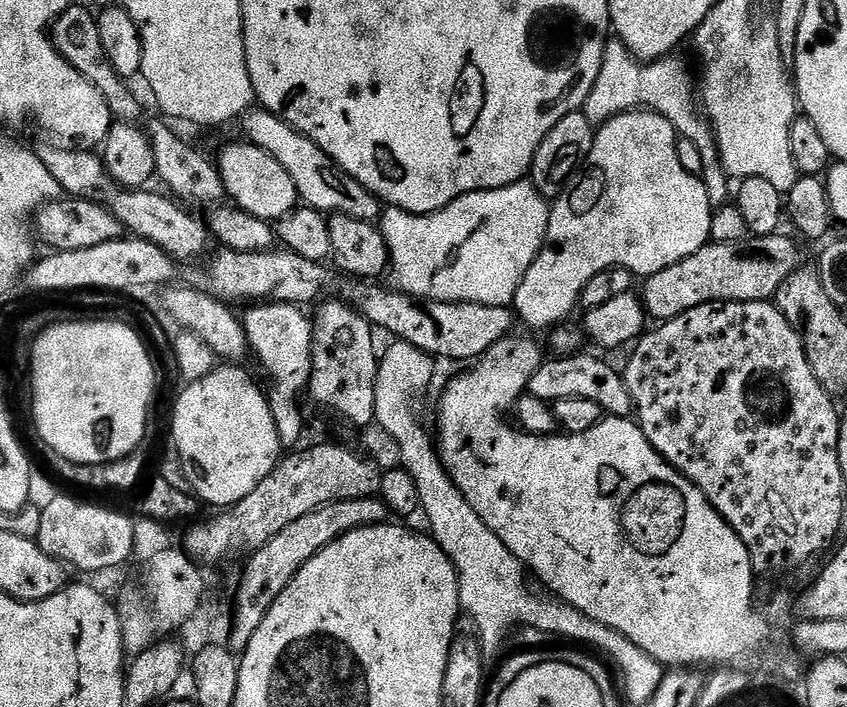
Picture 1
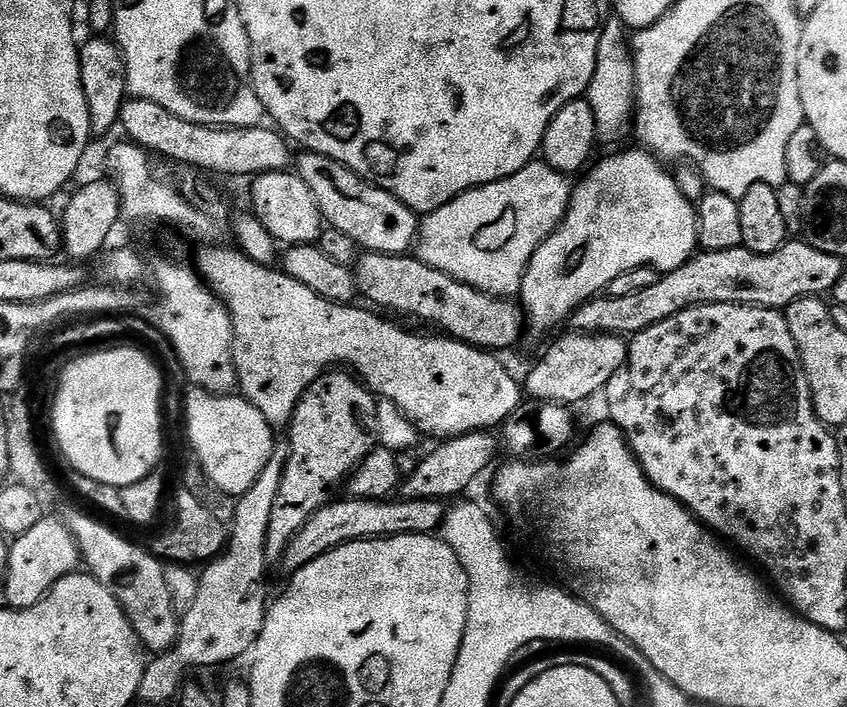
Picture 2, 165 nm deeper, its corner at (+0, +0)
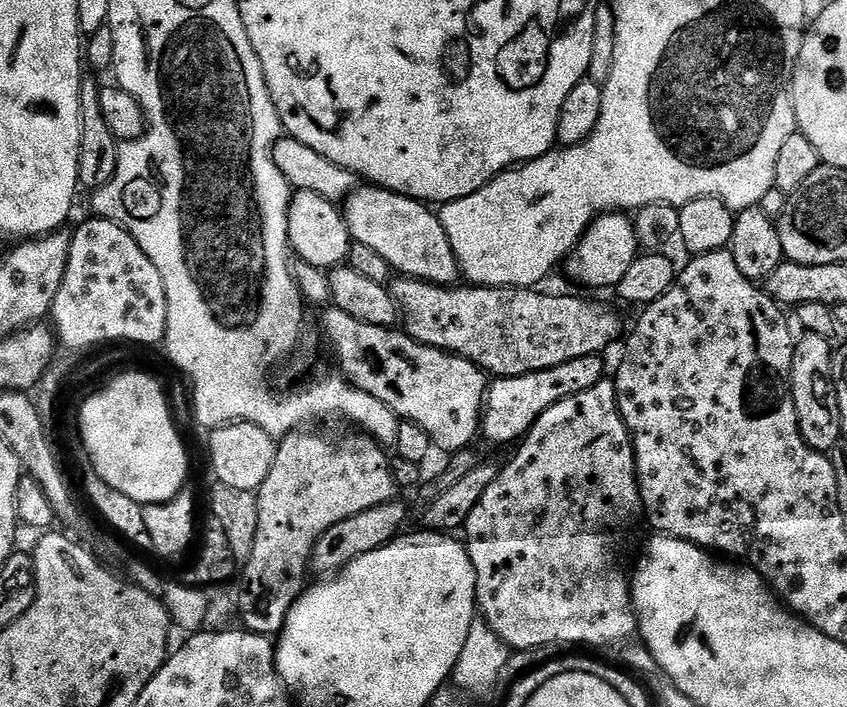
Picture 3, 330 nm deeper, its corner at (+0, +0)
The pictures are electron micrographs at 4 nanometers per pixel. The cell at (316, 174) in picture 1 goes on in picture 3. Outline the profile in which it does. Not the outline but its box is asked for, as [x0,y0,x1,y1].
[342,186,461,286]

